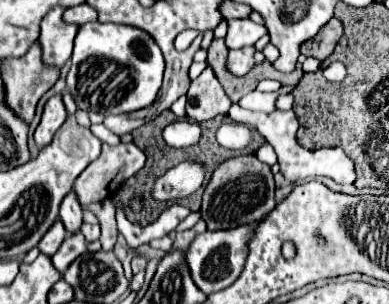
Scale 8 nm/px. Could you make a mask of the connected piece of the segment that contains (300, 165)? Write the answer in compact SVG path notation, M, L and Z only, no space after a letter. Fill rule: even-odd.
M232 105L228 111L228 117L236 123L244 123L250 129L256 129L264 135L264 139L274 141L274 151L278 155L278 165L280 173L288 181L302 181L302 179L314 179L314 177L330 177L336 183L354 183L356 173L354 173L354 163L352 159L342 151L342 149L318 149L318 151L308 151L302 147L296 139L298 131L298 117L294 111L276 111L276 113L254 113L254 111L240 109L240 105ZM278 115L278 117L274 117Z

